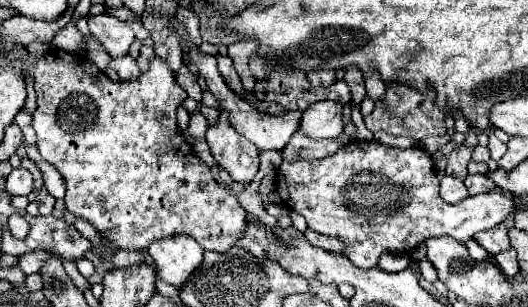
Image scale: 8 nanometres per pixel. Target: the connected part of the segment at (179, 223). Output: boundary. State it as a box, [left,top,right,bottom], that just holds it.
[27,49,245,253]

